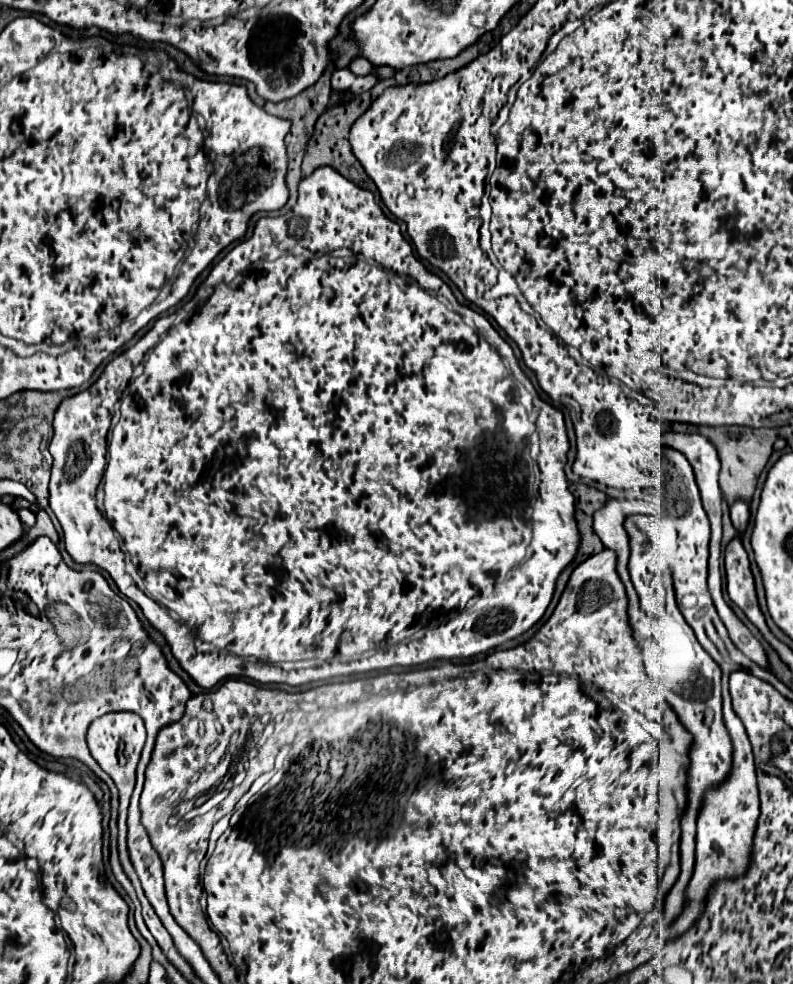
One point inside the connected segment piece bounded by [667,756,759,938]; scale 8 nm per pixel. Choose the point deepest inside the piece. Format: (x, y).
(729, 811)

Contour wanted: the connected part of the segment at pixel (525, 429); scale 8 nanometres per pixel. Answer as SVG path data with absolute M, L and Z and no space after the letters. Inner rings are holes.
M319 166L319 168L317 168L317 170L315 170L315 172L313 172L313 174L311 174L311 176L307 176L307 178L303 178L303 180L301 180L301 182L299 182L299 198L297 198L297 204L295 204L295 206L293 206L293 208L291 208L291 210L289 210L289 212L287 212L287 214L283 214L283 216L265 216L265 218L259 218L259 220L257 220L257 224L255 224L255 230L253 230L253 236L251 236L251 238L249 238L249 240L245 240L245 242L243 242L243 244L237 244L237 246L235 246L235 248L233 248L233 250L231 250L231 252L229 252L229 254L227 254L227 256L225 256L225 258L223 258L223 260L221 260L221 262L219 262L219 264L215 264L215 266L213 266L213 270L211 270L211 272L209 272L209 276L207 276L207 278L205 278L205 280L203 280L203 282L201 282L201 284L199 284L199 288L197 288L197 292L195 292L195 298L193 298L193 300L189 300L189 302L187 302L187 304L183 304L183 306L181 306L181 308L179 308L179 310L177 310L177 312L175 312L175 314L171 314L171 316L167 316L167 318L163 318L163 320L157 320L157 322L155 322L155 324L153 324L153 328L151 328L151 330L149 330L149 332L147 332L147 334L145 334L145 336L143 336L143 338L141 338L141 340L139 340L139 342L137 342L137 344L135 344L135 346L131 346L131 348L129 348L129 350L125 350L125 351L123 351L123 352L122 352L122 353L121 353L121 354L119 354L119 355L117 355L117 356L115 356L115 357L114 357L114 358L113 358L113 359L112 359L112 360L111 360L111 361L110 361L110 362L109 362L109 363L108 363L108 364L107 364L107 365L106 365L106 367L105 367L105 369L104 369L104 371L103 371L103 373L102 373L102 374L101 374L101 378L99 378L99 380L97 380L97 382L95 382L95 384L93 384L93 386L89 386L89 388L87 388L87 390L83 390L83 392L79 392L79 394L75 394L75 396L71 396L71 398L65 398L65 400L63 400L63 402L61 402L61 404L59 404L59 408L57 408L57 412L55 412L55 415L54 415L54 419L53 419L53 440L51 440L51 444L49 444L49 452L51 452L51 456L53 456L53 468L51 468L51 482L49 482L49 504L51 504L51 510L53 510L53 512L55 512L55 516L57 516L57 520L59 520L59 524L61 524L61 528L63 528L63 534L65 534L65 546L67 546L67 552L69 552L69 554L71 554L71 558L73 558L73 560L75 560L75 562L79 562L79 564L95 564L95 566L99 566L99 568L103 568L103 570L107 570L107 572L109 572L109 576L111 576L111 578L113 578L113 580L115 580L115 582L117 582L117 586L119 586L119 590L121 590L121 592L123 592L123 594L125 594L125 596L127 596L127 598L131 598L131 600L135 600L135 602L137 602L137 604L139 604L139 606L141 606L141 610L143 610L143 614L145 614L145 618L147 618L147 620L149 620L149 622L151 622L151 626L153 626L153 628L155 628L155 630L159 630L159 632L161 632L161 634L163 634L163 636L165 636L165 640L167 640L167 642L169 642L169 646L171 646L171 652L173 652L173 656L175 656L175 660L177 660L177 662L179 662L179 664L181 664L181 668L183 668L183 670L185 670L185 672L187 672L187 674L189 674L189 676L191 676L191 678L193 678L193 680L195 680L195 682L197 682L197 684L199 684L199 686L203 686L203 688L213 688L213 686L215 686L215 684L217 684L217 682L219 682L219 680L223 680L223 678L233 678L233 676L247 676L247 678L251 678L251 680L257 680L257 682L263 682L263 684L291 684L291 686L299 686L299 684L307 684L307 682L317 682L317 680L327 680L327 678L333 678L333 676L351 676L351 674L363 674L363 672L371 672L371 670L385 670L385 668L391 668L391 667L393 667L393 666L394 666L394 667L397 667L397 666L398 666L398 667L404 667L404 668L411 668L411 667L416 667L416 666L420 666L420 665L423 665L423 664L427 664L427 662L433 662L433 660L455 660L455 658L471 658L471 656L475 656L475 654L485 654L485 652L489 652L489 650L493 650L493 648L497 648L497 646L499 646L499 644L503 644L503 642L507 642L507 640L513 640L513 638L517 638L517 636L521 636L521 634L523 634L523 632L525 632L525 630L529 630L529 628L531 628L531 626L533 626L533 624L537 624L537 622L539 622L539 620L541 620L541 618L543 618L543 614L545 614L545 610L547 610L547 606L549 606L549 602L551 602L551 596L553 596L553 590L555 590L555 580L557 580L557 576L559 576L559 572L561 572L561 570L563 570L563 568L565 568L565 566L567 566L567 564L569 564L569 562L571 562L571 560L573 560L573 556L575 556L575 548L577 548L577 546L579 546L579 534L577 534L577 524L575 524L575 498L573 498L573 494L571 494L571 492L569 492L569 482L567 482L567 476L565 476L565 470L563 470L563 466L565 466L565 462L567 462L567 450L569 450L569 440L567 440L567 432L565 432L565 422L563 422L563 414L561 414L561 410L557 410L557 408L553 408L553 406L551 406L551 404L547 404L547 402L543 402L543 400L541 400L541 398L539 398L539 396L537 396L537 392L535 392L535 386L533 386L533 384L531 384L531 380L529 380L529 376L527 376L527 374L525 374L525 372L523 372L523 370L521 370L521 366L519 366L519 362L518 362L518 360L517 360L517 358L516 358L516 357L515 357L515 354L513 354L513 350L511 350L511 346L509 346L509 344L507 344L507 342L505 342L505 340L503 340L503 338L502 338L502 337L501 337L501 336L500 336L500 334L499 334L499 333L498 333L498 332L497 332L497 331L496 331L496 330L495 330L495 328L494 328L494 327L493 327L493 326L492 326L492 325L491 325L491 324L490 324L490 322L489 322L489 321L488 321L488 320L487 320L487 318L483 318L483 316L482 316L482 315L481 315L481 314L478 314L478 313L477 313L477 312L473 312L473 310L469 310L469 308L468 308L468 307L466 307L466 306L464 306L464 305L461 305L461 304L460 304L460 303L459 303L459 302L458 302L458 301L457 301L457 299L456 299L456 298L455 298L455 296L454 296L454 294L453 294L453 292L452 292L452 290L451 290L451 288L450 288L450 287L449 287L449 286L447 286L447 284L445 284L445 282L443 282L443 280L441 280L441 278L439 278L439 276L437 276L437 274L433 274L433 272L431 272L431 270L427 270L427 268L425 268L425 266L423 266L423 264L421 264L421 260L417 260L417 258L415 258L415 254L413 254L413 252L411 252L411 246L409 246L409 242L407 242L407 240L405 240L405 238L403 238L403 234L401 234L401 228L399 228L399 224L397 224L397 222L393 222L393 220L389 220L389 218L387 218L387 216L385 216L385 214L383 214L383 210L381 210L381 206L379 206L379 204L377 204L377 202L375 202L375 196L373 196L373 194L371 194L371 192L369 192L369 190L363 190L363 188L359 188L359 186L355 186L355 184L353 184L353 182L349 182L349 180L347 180L347 178L343 178L343 176L341 176L341 174L339 174L339 172L335 172L335 170L333 170L333 168L331 168L331 166ZM251 292L253 292L253 294L255 294L255 298L251 298L251 296L249 296L249 294L251 294ZM199 298L207 298L207 300L205 300L205 302L203 302L203 304L201 304L201 306L199 306ZM147 348L151 348L151 356L149 356L149 358L147 358L147 362L145 362L145 370L143 370L143 376L139 376L139 378L137 378L137 380L135 380L135 382L133 382L133 384L131 384L131 386L129 386L129 394L123 394L123 396L121 396L121 392L123 392L123 391L124 391L124 390L125 390L125 389L126 389L126 387L127 387L127 386L128 386L128 384L129 384L129 382L130 382L130 380L131 380L131 377L132 377L132 373L133 373L133 369L134 369L134 368L135 368L135 366L137 366L137 364L140 364L140 363L141 363L141 362L142 362L142 360L143 360L143 354L145 354L145 352L147 352ZM119 396L121 396L121 420L119 420L119 424L117 424L117 426L115 426L115 428L113 428L113 429L112 429L112 431L111 431L111 437L110 437L110 440L109 440L109 445L108 445L108 446L107 446L107 439L108 439L108 435L109 435L109 433L110 433L110 430L111 430L111 418L113 418L113 404L115 404L115 402L117 402L117 400L119 400ZM536 429L537 429L537 432L539 432L539 446L541 446L541 454L539 454L539 458L537 458L537 462L539 462L539 468L541 468L541 484L539 484L539 492L537 492L537 482L535 482L535 462L517 462L517 454L519 454L519 452L529 452L529 448L531 448L531 442L529 442L529 436L531 436L531 434L534 434L534 433L535 433L535 432L536 432ZM195 638L201 638L201 640L203 640L203 642L209 642L209 644L213 644L213 646L215 646L215 648L219 648L219 652L209 652L209 654L203 654L203 656L195 656L195 652L197 652L197 648L195 648Z

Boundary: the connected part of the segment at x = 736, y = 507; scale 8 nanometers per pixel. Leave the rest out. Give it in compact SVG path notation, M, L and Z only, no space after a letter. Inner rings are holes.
M743 498L735 500L735 504L731 504L731 520L739 532L745 530L747 520L749 520L749 504Z

